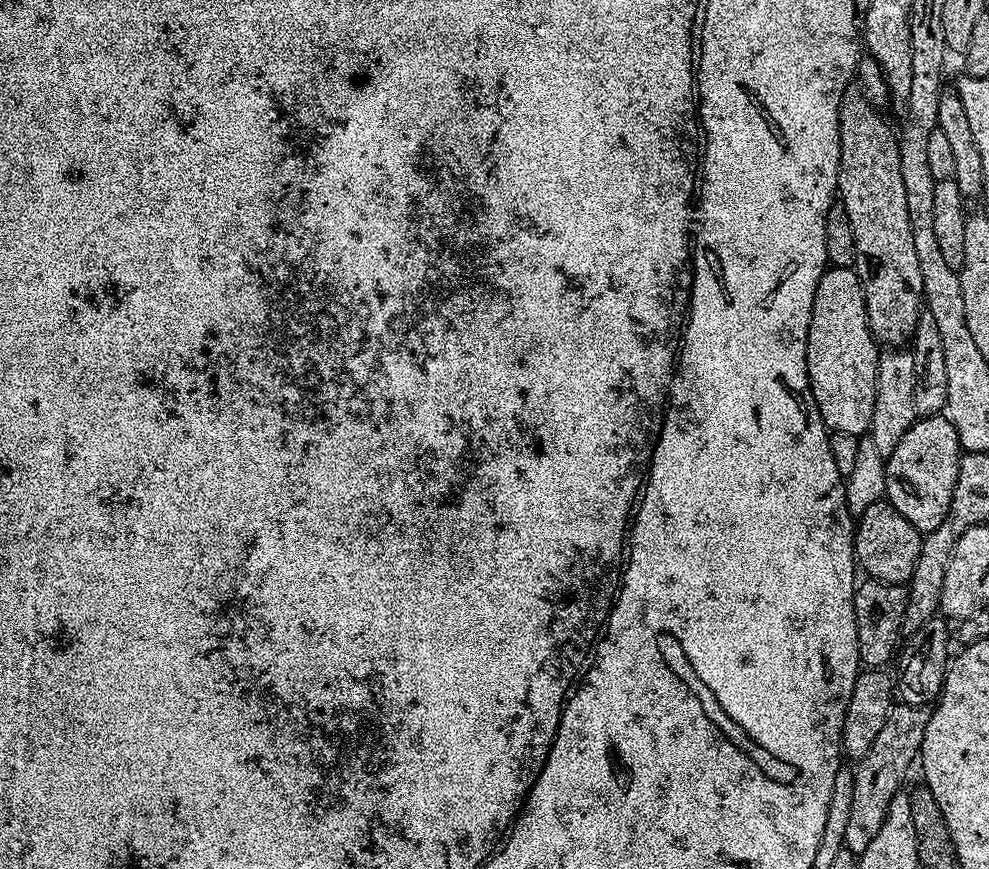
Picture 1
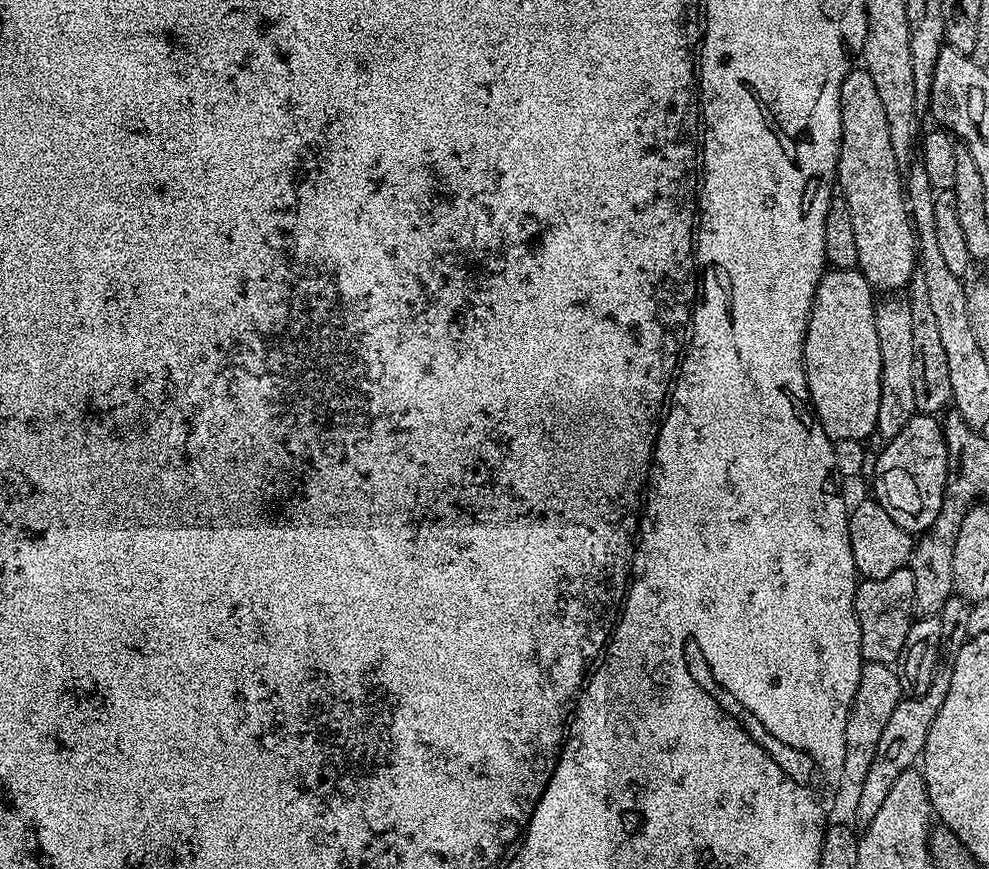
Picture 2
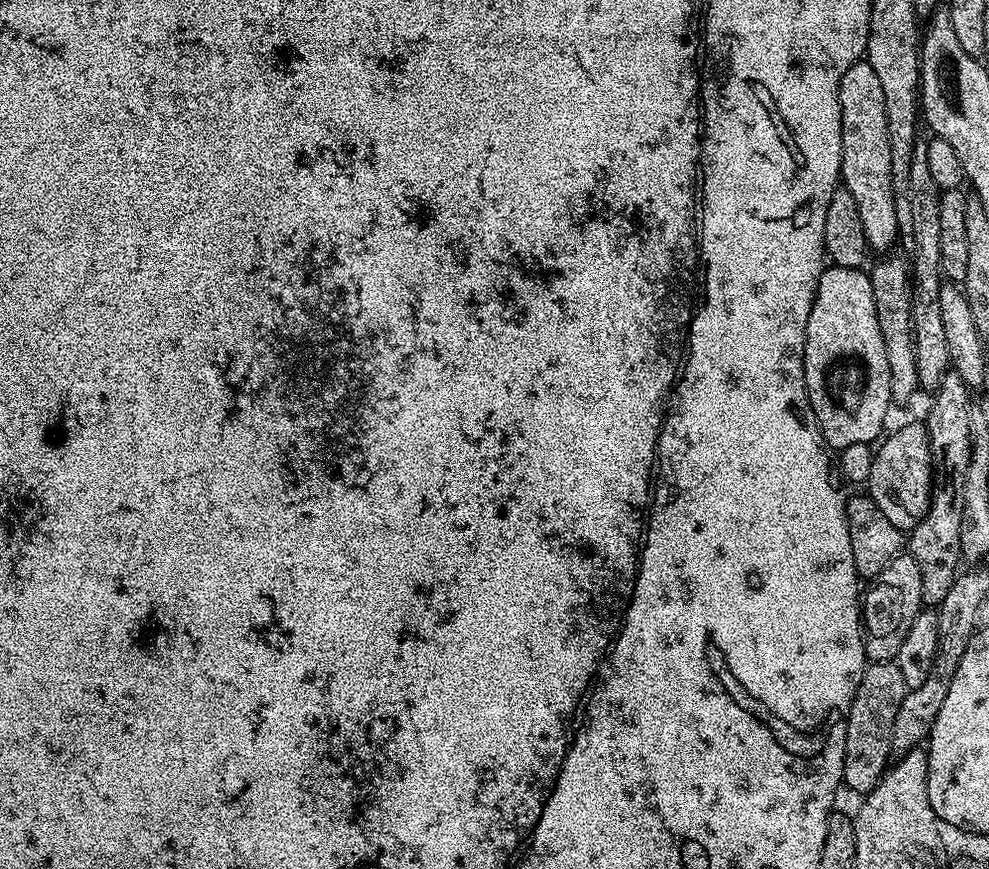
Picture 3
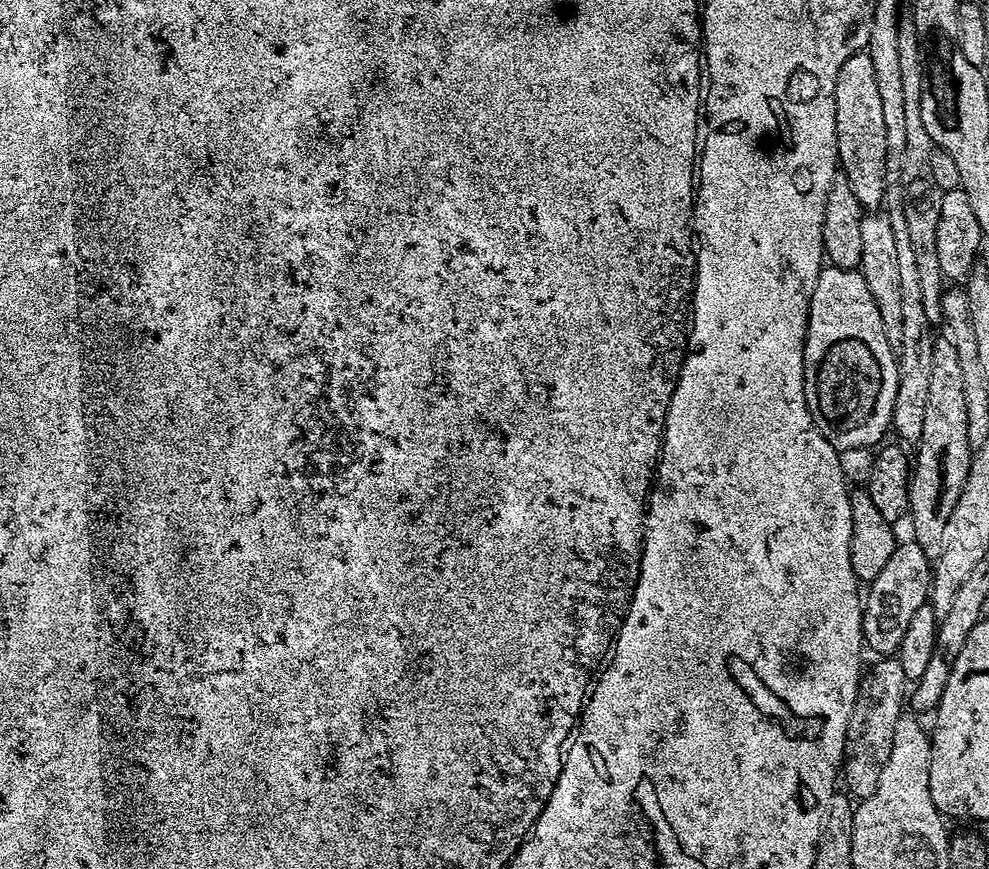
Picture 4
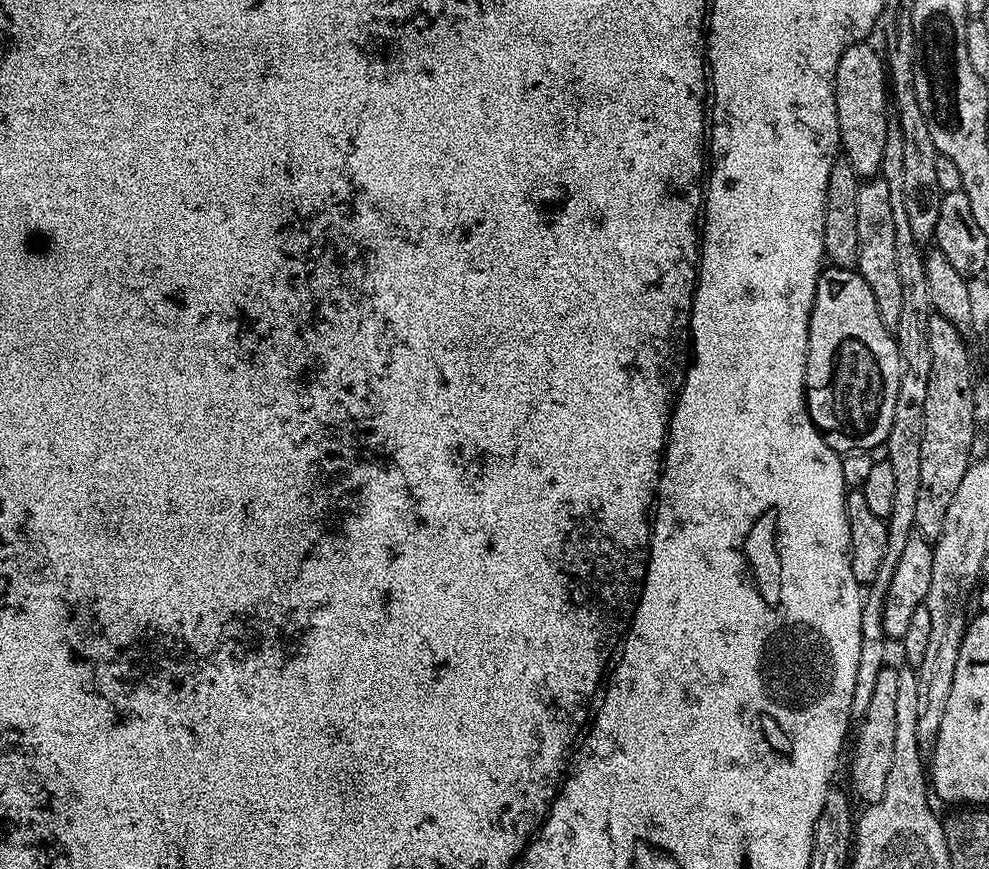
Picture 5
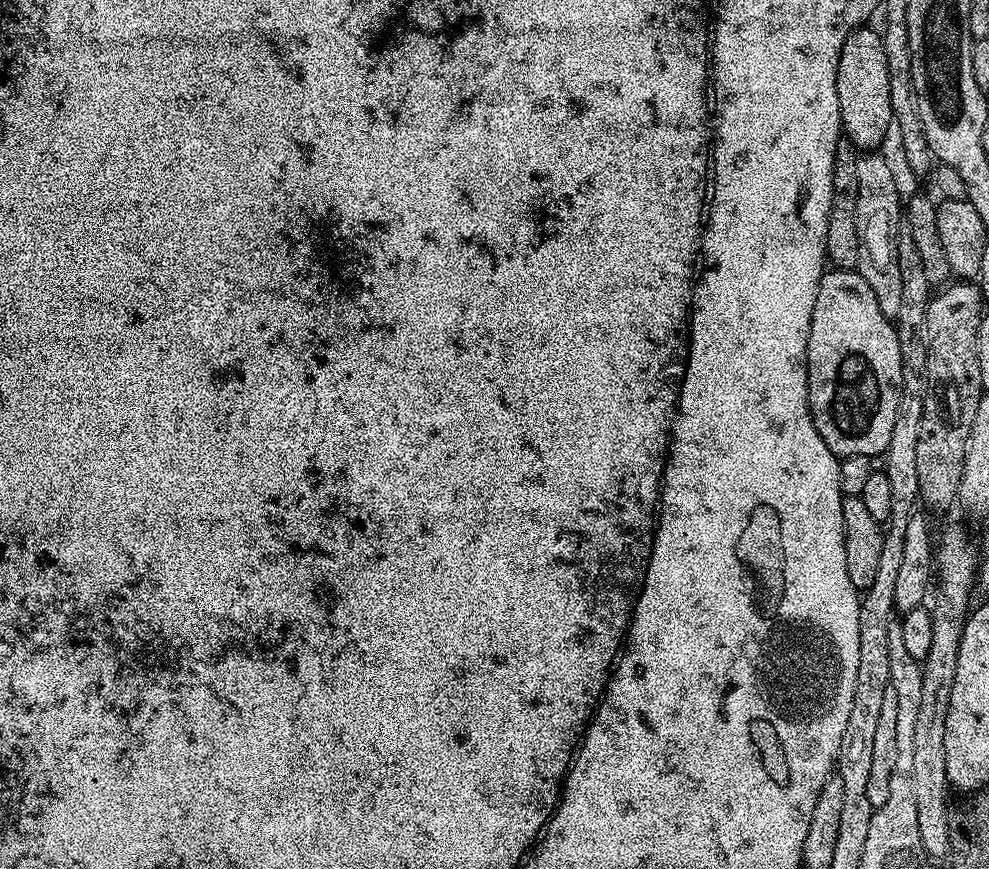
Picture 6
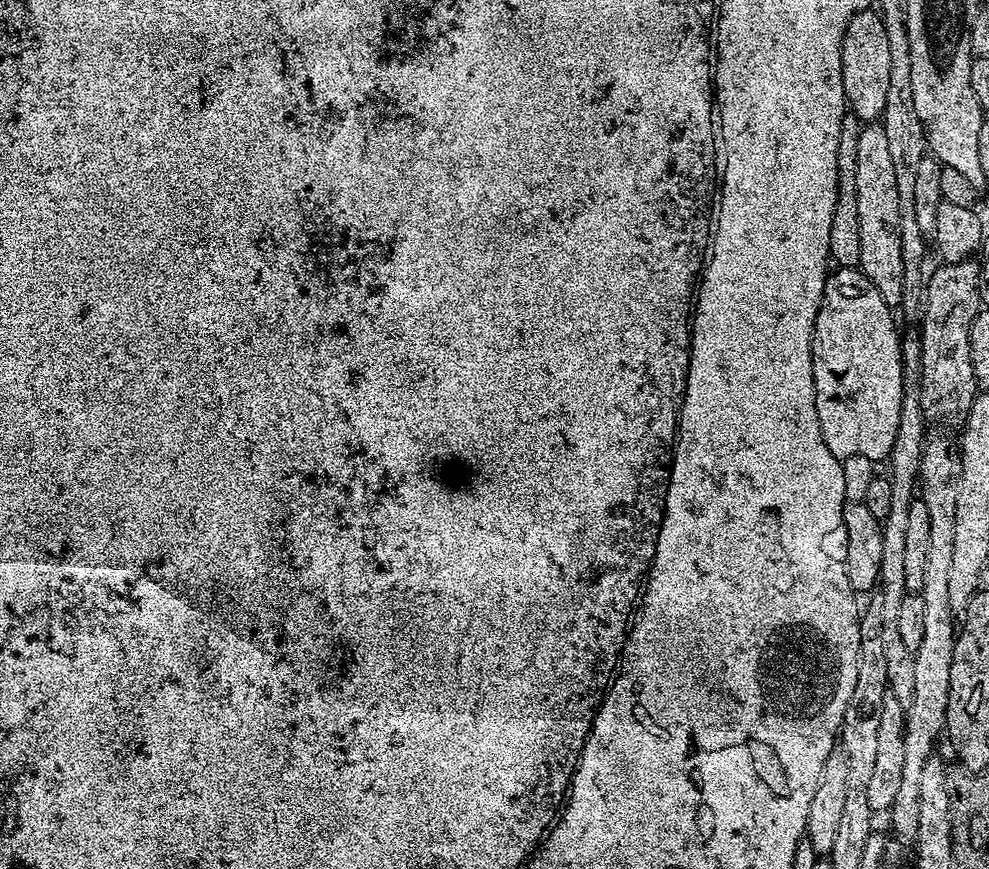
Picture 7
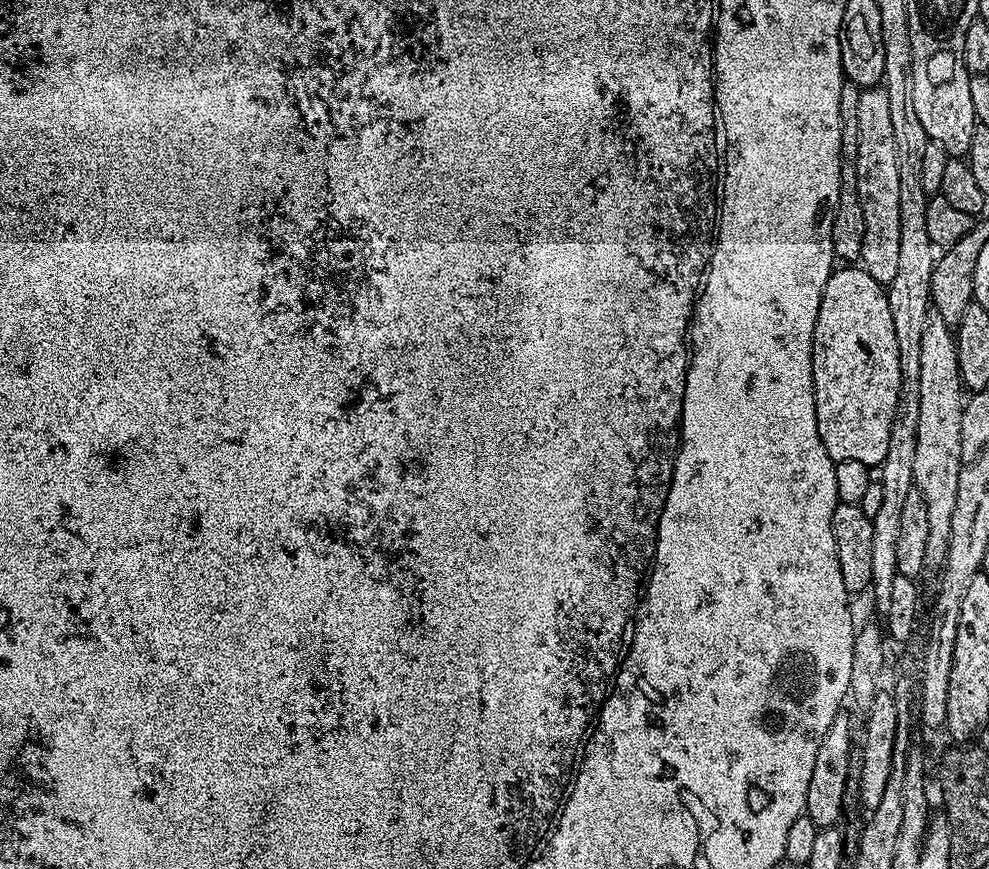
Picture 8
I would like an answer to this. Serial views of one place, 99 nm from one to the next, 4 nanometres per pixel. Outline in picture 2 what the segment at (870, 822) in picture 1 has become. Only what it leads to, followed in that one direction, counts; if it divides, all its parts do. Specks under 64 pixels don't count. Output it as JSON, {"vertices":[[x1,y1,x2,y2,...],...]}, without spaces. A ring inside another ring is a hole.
{"vertices":[[953,595,942,606,940,611,940,625,944,628,944,638,940,650,940,657,936,663,936,673,930,682,930,690,921,696,902,698,898,706,894,706,894,714,890,714,890,722,886,722,886,730,882,730,882,738,878,738,878,750,874,754,874,763,870,766,870,774,866,774,864,781,858,785,860,797,856,800,856,816,861,825,868,825,878,814,886,794,890,794,890,786,894,786,898,774,913,767,921,759,924,743,930,734,930,726,934,718,938,718,938,710,942,710,942,702,946,702,946,694,950,694,950,678,954,678,954,662,958,650,968,641,966,622,970,615,972,604,962,596]]}

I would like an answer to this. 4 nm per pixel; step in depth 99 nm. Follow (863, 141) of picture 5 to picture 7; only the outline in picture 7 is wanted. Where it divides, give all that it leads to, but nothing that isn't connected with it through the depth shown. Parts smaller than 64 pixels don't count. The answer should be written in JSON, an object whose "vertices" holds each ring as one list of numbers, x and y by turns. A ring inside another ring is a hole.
{"vertices":[[879,11,856,12,854,18,844,31,842,38,842,86,844,99,851,115,857,116,861,122,876,122,884,115,886,106,886,93,890,87,890,46,886,42,886,26,882,26]]}

